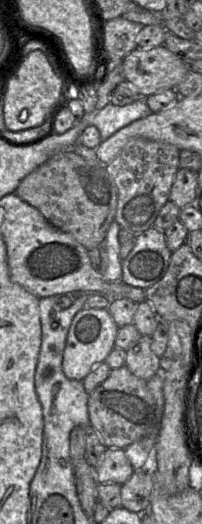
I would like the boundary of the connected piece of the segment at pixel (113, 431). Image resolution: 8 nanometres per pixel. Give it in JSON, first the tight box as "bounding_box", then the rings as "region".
{"bounding_box":[88,367,162,449],"region":[[[128,367],[111,369],[108,377],[88,396],[88,413],[90,424],[98,432],[107,448],[125,449],[132,443],[145,438],[158,436],[162,410],[159,409],[147,387],[147,381],[135,376]]]}

